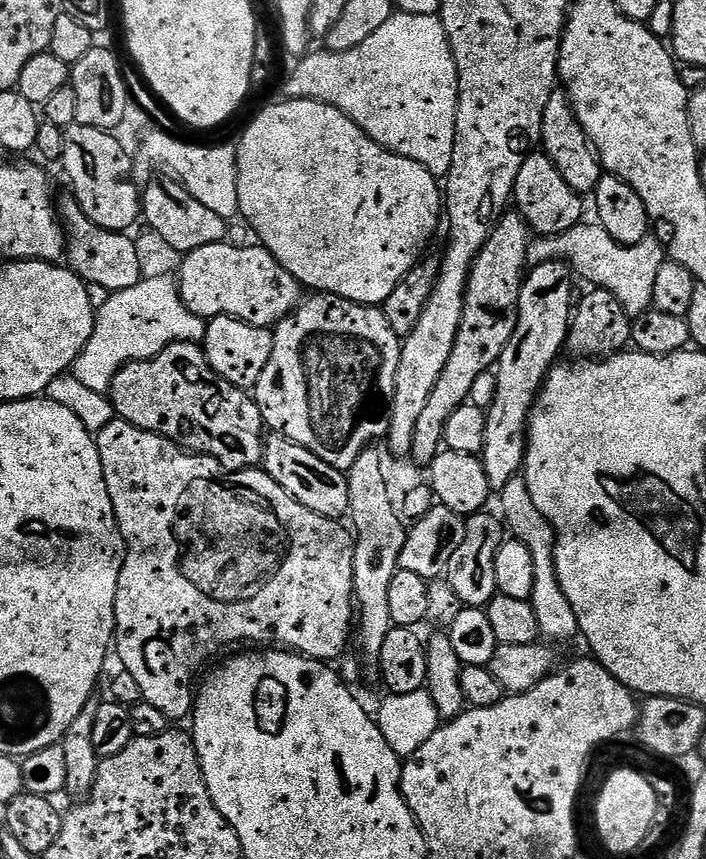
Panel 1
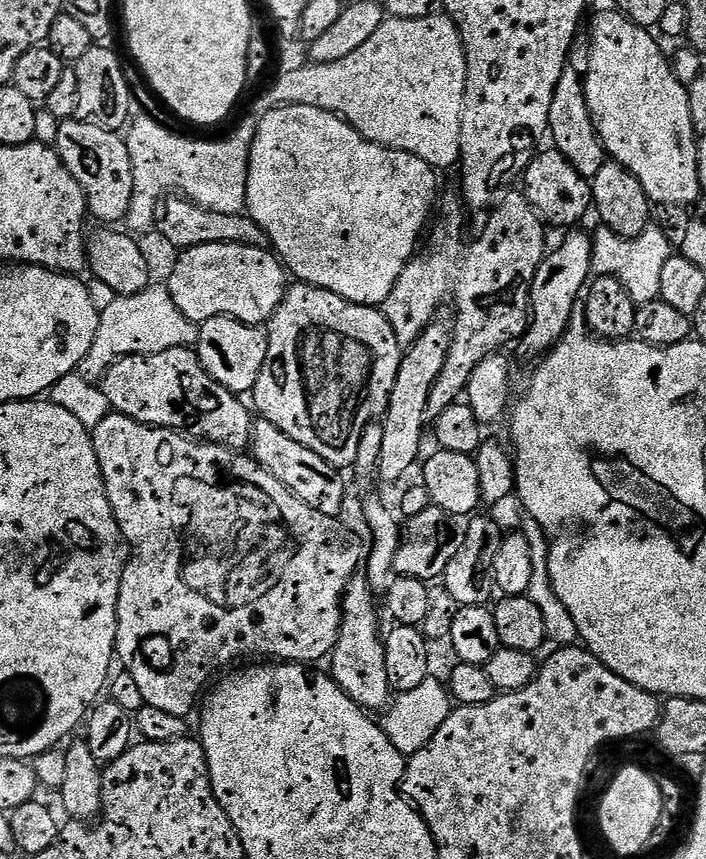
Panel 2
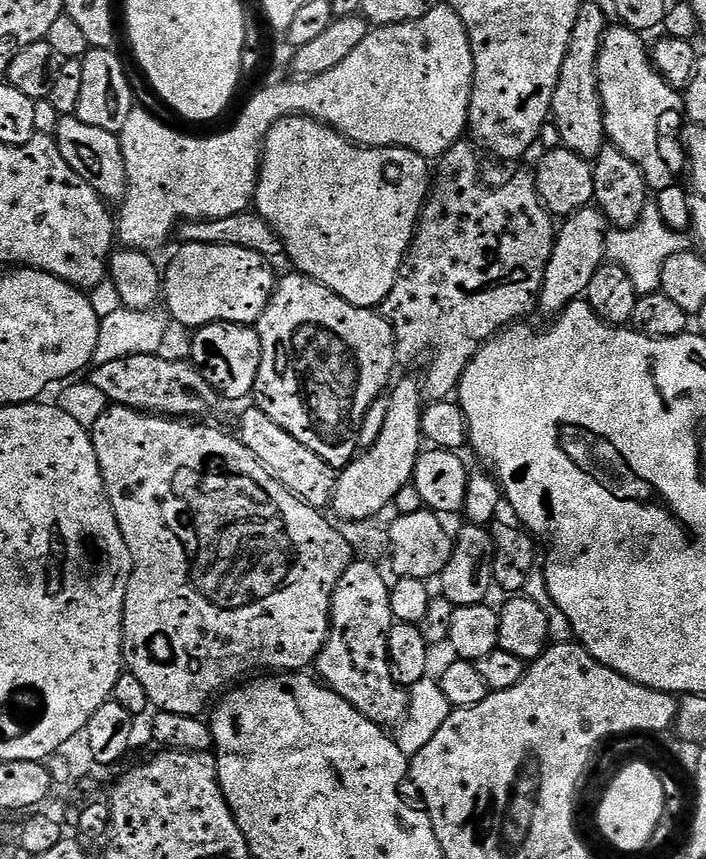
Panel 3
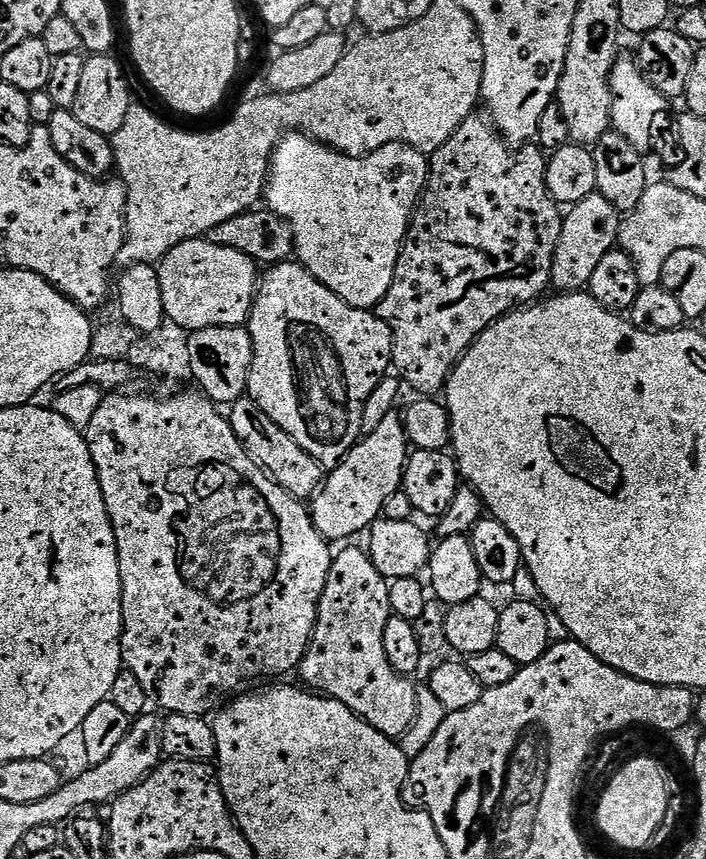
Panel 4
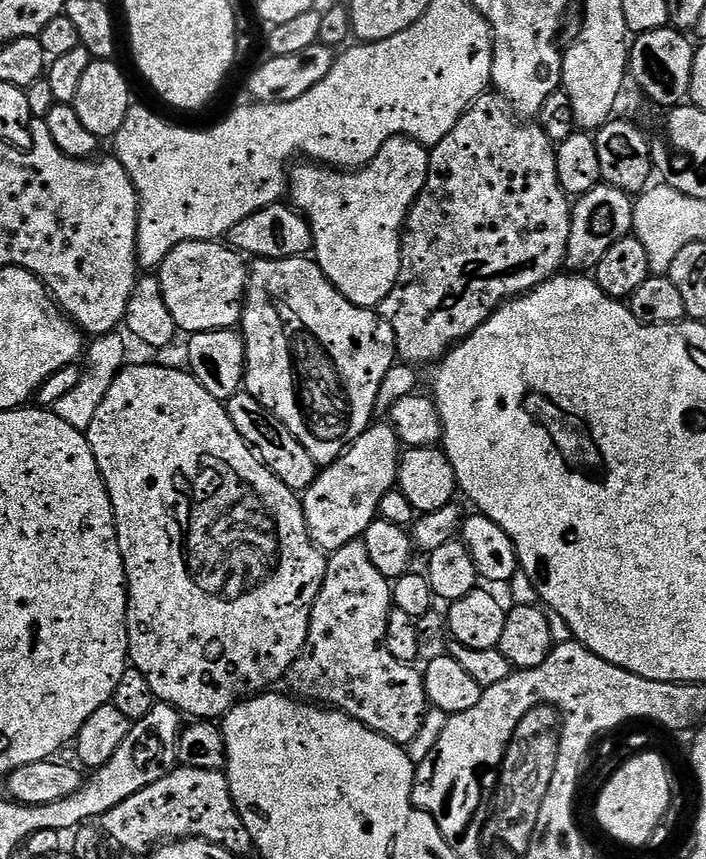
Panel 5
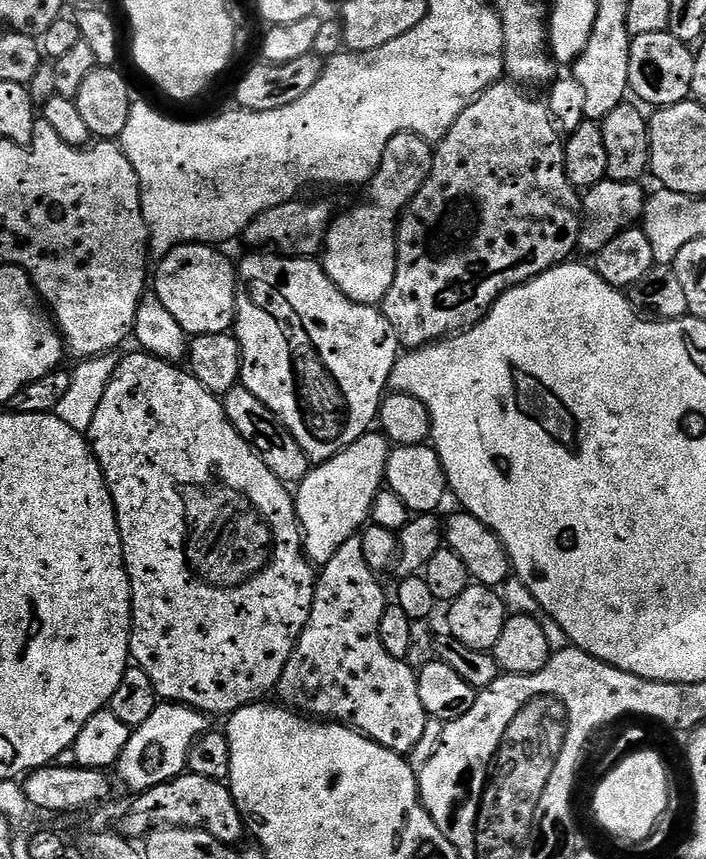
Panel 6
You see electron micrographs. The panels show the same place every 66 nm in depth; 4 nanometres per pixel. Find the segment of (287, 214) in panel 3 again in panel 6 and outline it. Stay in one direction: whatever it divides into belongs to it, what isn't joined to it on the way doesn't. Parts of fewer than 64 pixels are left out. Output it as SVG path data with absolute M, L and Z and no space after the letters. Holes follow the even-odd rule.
M413 132L390 138L380 159L380 169L370 181L372 201L331 221L324 237L322 267L346 298L359 304L383 305L394 282L397 221L414 194L418 194L422 182L426 182L433 155L433 145Z

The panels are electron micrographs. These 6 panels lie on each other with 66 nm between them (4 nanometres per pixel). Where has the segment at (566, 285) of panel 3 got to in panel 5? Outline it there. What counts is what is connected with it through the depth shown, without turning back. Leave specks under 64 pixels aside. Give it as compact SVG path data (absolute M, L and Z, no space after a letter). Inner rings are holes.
M606 183L597 184L572 204L572 225L570 242L564 259L565 265L576 274L591 273L598 266L598 262L602 262L602 254L606 254L606 250L610 250L614 242L618 242L632 232L633 222L633 197Z

